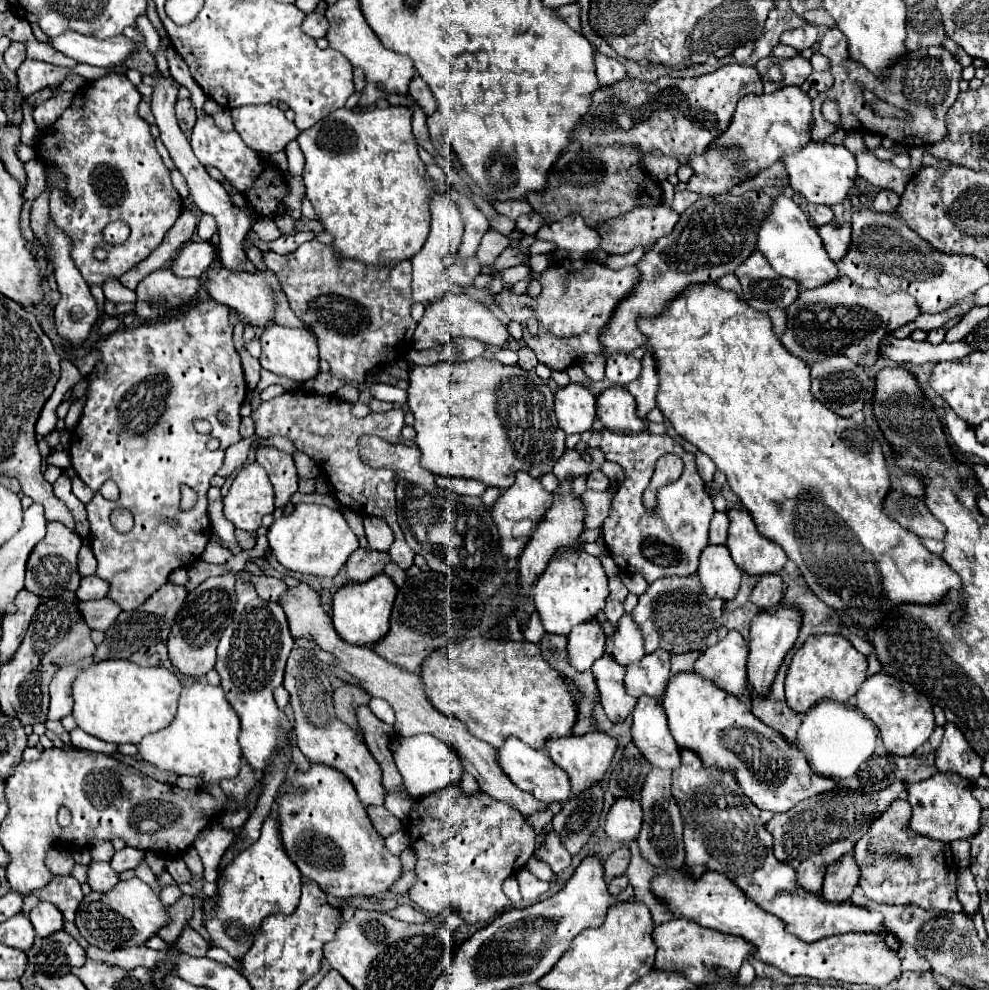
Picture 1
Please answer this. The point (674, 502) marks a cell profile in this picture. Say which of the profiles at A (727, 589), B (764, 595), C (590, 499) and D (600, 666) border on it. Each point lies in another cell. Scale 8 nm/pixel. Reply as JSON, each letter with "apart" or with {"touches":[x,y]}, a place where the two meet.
{"A":{"touches":[699,558]},"B":"apart","C":{"touches":[608,510]},"D":"apart"}

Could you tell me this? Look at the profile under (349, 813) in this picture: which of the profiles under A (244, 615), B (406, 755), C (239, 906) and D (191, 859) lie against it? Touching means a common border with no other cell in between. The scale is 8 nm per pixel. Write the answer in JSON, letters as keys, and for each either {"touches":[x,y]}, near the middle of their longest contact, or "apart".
{"A":{"touches":[303,770]},"B":"apart","C":{"touches":[285,849]},"D":"apart"}

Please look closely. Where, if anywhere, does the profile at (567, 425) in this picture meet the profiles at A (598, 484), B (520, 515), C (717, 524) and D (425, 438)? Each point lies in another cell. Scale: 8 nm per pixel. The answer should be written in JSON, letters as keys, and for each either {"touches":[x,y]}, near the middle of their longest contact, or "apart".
{"A":"apart","B":"apart","C":"apart","D":{"touches":[556,418]}}

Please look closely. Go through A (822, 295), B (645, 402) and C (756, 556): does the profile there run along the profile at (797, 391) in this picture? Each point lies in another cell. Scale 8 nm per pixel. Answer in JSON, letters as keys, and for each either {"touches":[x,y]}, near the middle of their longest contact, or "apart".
{"A":{"touches":[793,354]},"B":{"touches":[657,375]},"C":{"touches":[762,534]}}

